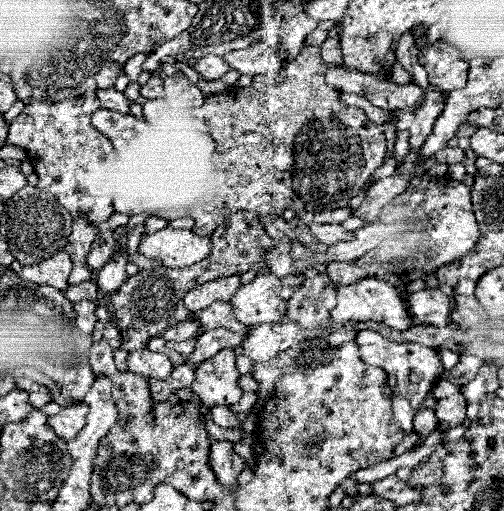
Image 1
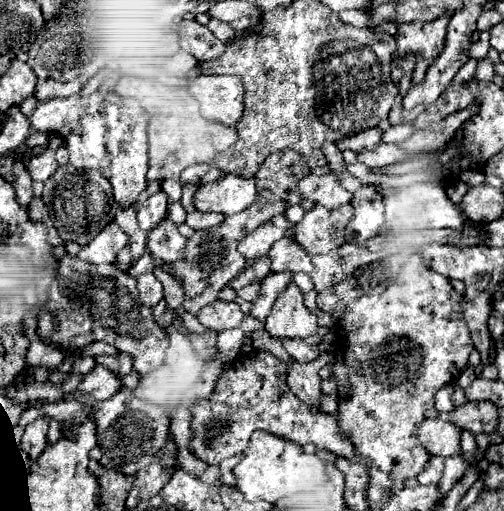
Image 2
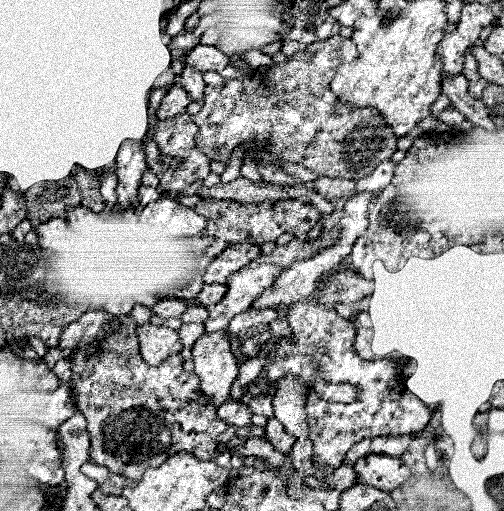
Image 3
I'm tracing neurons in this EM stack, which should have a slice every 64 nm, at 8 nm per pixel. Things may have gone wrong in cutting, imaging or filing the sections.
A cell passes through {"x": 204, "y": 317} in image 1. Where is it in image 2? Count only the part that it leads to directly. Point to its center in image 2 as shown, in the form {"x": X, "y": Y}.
{"x": 287, "y": 256}

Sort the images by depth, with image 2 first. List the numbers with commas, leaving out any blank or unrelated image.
2, 1, 3

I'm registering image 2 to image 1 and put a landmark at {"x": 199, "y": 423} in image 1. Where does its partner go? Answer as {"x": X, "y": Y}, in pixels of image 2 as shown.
{"x": 278, "y": 366}

